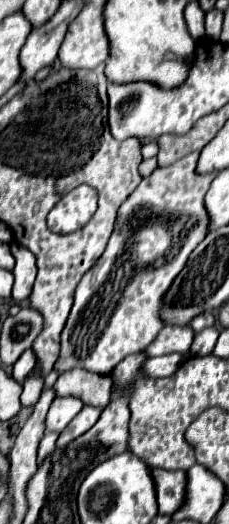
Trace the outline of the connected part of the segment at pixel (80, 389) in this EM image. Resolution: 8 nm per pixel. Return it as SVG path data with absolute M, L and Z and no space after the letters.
M75 368L61 374L53 390L55 396L75 396L83 400L83 404L105 408L111 392L111 376L99 376L95 372Z

